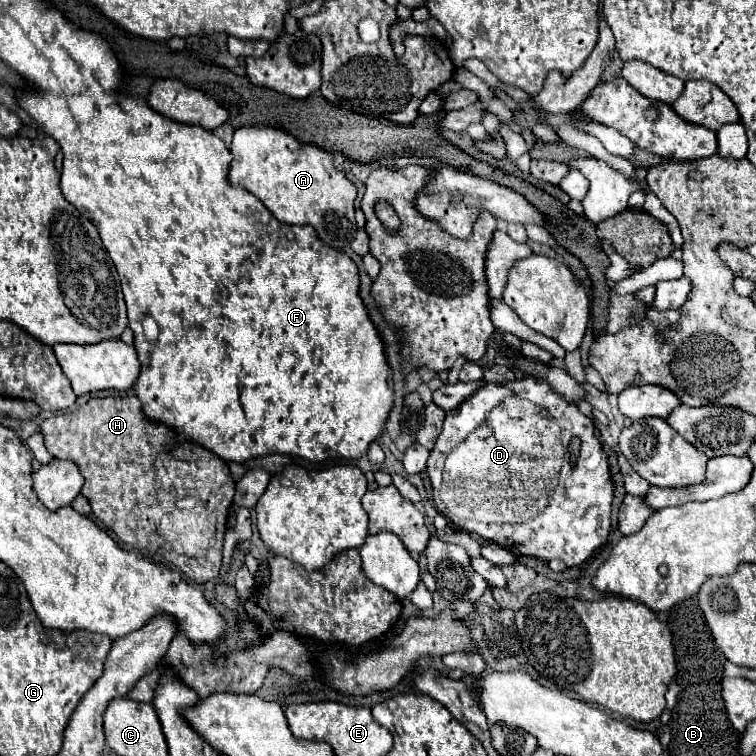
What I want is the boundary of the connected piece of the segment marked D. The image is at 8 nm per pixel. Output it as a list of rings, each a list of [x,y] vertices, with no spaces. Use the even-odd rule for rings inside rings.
[[[526,377],[520,381],[510,381],[510,385],[504,387],[510,389],[514,395],[506,397],[498,407],[496,407],[496,385],[486,383],[472,397],[468,397],[458,409],[446,413],[442,433],[436,441],[436,447],[430,451],[426,467],[428,477],[432,481],[434,505],[458,529],[494,541],[514,555],[530,555],[544,561],[560,559],[568,567],[578,567],[608,541],[610,509],[614,503],[614,483],[610,477],[608,455],[604,453],[600,441],[594,435],[594,423],[586,415],[582,415],[576,405],[566,403],[540,379]],[[534,509],[546,511],[542,511],[542,515],[534,515]]]

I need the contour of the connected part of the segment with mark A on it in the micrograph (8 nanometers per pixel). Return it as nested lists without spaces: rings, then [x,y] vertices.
[[[240,127],[234,131],[234,139],[230,145],[232,151],[232,165],[230,165],[230,183],[240,185],[254,193],[266,209],[280,219],[280,223],[288,225],[312,225],[322,241],[330,247],[344,249],[356,235],[356,219],[354,219],[354,201],[356,201],[356,187],[346,177],[342,169],[336,169],[334,155],[310,145],[302,143],[290,133],[276,129],[276,127]]]

